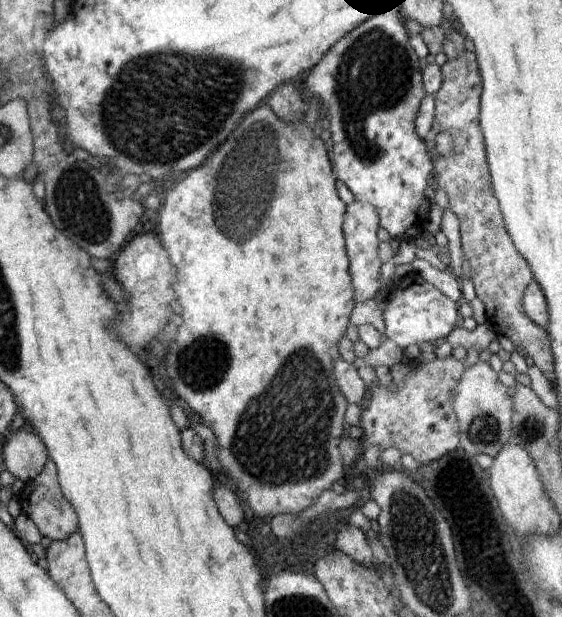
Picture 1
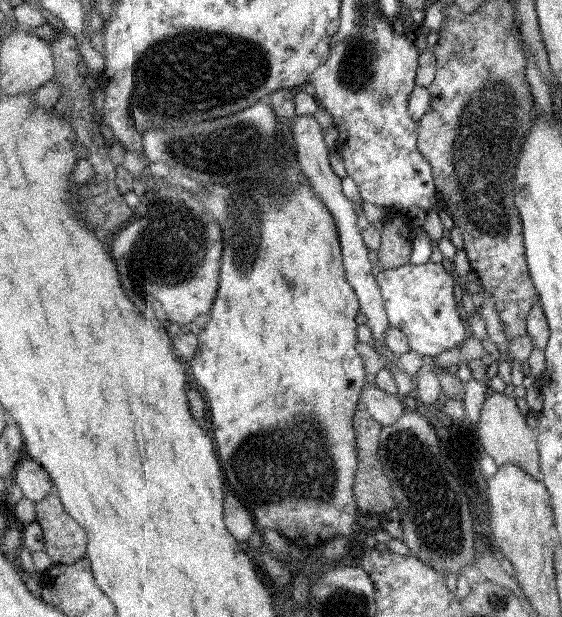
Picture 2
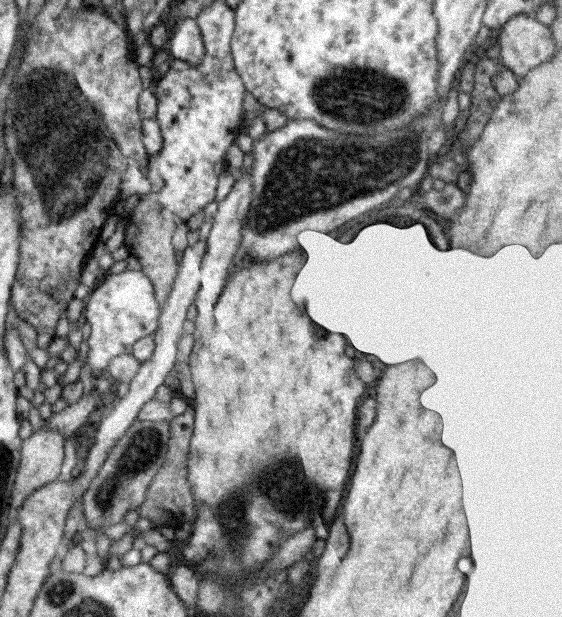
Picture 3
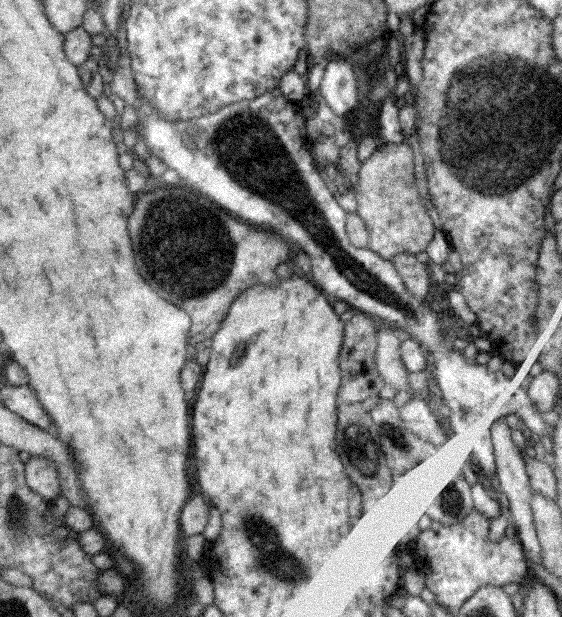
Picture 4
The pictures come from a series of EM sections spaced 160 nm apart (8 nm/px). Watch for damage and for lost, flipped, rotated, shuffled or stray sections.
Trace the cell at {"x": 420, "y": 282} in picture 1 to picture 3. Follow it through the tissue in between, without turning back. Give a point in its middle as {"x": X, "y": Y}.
{"x": 122, "y": 310}

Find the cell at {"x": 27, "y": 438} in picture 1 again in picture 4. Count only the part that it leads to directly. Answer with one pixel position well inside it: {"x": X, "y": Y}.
{"x": 42, "y": 477}

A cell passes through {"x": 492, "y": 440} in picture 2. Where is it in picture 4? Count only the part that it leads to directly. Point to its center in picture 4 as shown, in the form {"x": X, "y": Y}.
{"x": 547, "y": 515}

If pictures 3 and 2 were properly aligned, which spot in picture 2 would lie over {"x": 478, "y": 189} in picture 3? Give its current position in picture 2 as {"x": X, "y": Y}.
{"x": 89, "y": 189}

